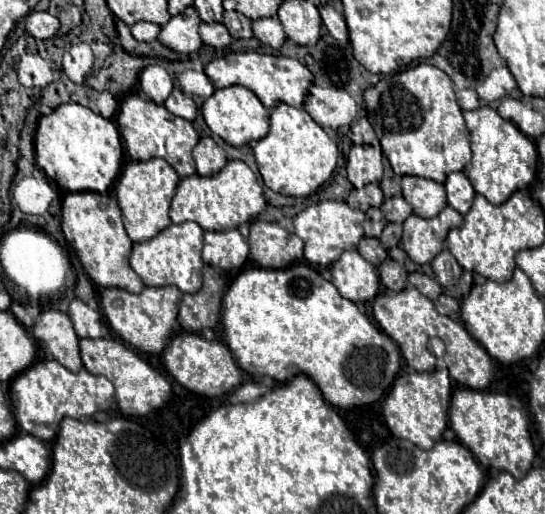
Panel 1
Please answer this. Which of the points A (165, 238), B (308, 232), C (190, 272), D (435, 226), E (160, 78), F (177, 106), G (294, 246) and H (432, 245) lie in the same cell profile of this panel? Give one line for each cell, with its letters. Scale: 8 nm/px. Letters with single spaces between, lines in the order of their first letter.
A C
B
D H
E
F
G

